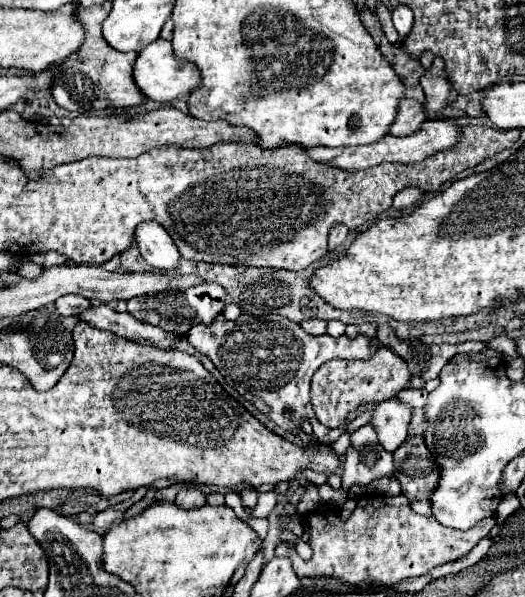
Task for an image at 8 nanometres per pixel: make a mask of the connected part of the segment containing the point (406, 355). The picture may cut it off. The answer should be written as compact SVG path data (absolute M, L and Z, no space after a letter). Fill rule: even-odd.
M389 325L377 327L377 341L393 349L399 357L403 357L409 365L411 375L419 375L425 381L439 375L445 363L449 363L457 353L481 353L487 351L489 345L485 341L465 341L465 343L443 343L443 345L427 345L421 341L399 341Z

